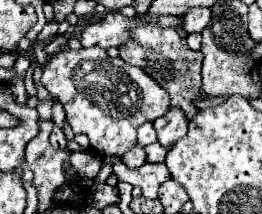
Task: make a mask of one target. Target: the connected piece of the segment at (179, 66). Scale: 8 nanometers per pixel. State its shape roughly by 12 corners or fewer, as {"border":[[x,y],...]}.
{"border":[[132,29],[118,47],[188,119],[196,115],[202,53],[178,29]]}

